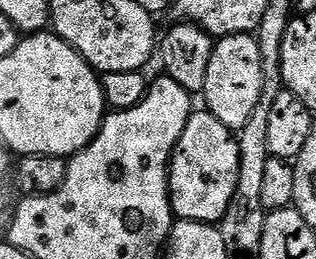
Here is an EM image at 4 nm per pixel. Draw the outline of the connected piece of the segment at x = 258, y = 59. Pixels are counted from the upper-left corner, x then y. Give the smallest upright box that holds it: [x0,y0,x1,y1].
[203,35,263,130]

